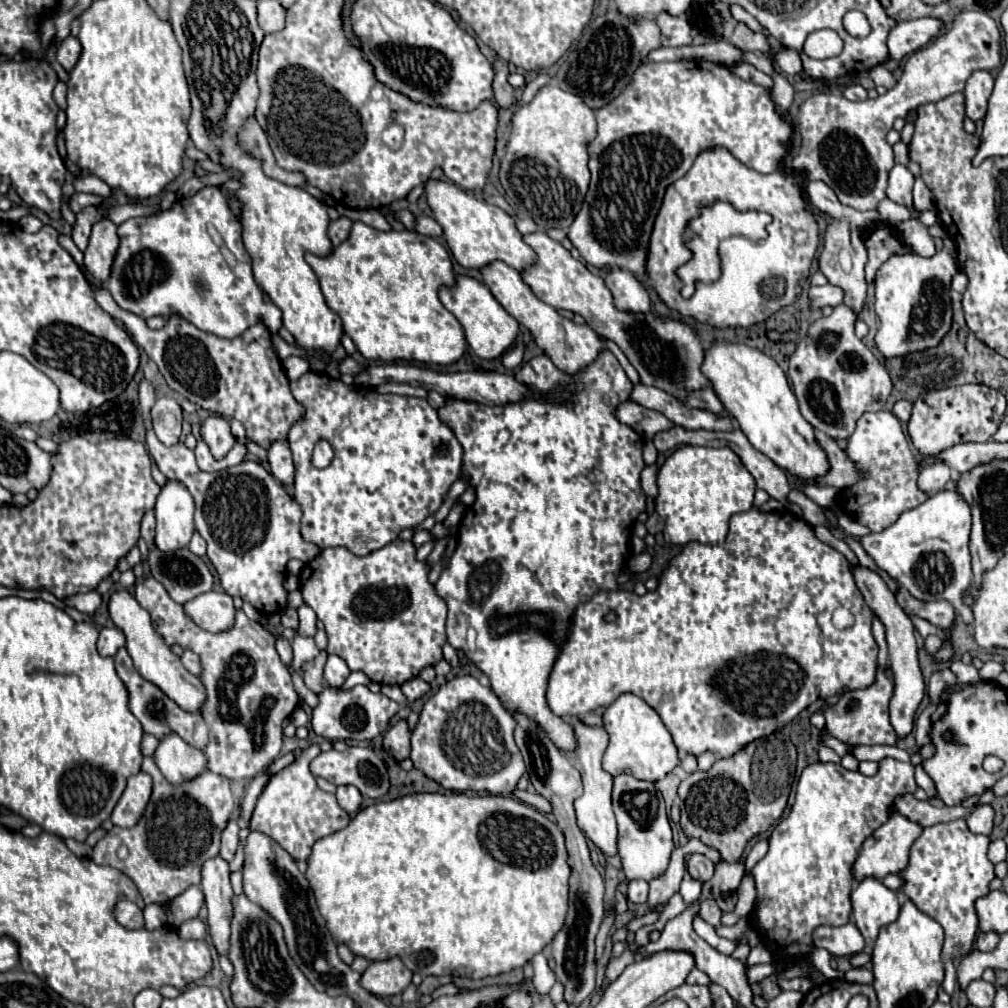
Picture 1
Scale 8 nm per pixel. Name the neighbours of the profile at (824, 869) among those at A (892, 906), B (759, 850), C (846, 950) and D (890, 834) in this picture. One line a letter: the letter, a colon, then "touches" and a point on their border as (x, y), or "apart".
A: touches (850, 901)
B: touches (762, 857)
C: touches (826, 925)
D: touches (862, 845)

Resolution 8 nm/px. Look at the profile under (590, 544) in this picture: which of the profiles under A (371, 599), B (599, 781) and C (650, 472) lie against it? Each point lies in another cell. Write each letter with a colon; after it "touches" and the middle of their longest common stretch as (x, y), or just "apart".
A: touches (447, 611)
B: touches (576, 739)
C: touches (640, 483)

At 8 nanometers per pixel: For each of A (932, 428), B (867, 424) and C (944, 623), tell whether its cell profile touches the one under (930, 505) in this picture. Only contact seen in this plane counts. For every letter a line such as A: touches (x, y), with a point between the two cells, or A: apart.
A: apart
B: touches (899, 516)
C: touches (929, 600)

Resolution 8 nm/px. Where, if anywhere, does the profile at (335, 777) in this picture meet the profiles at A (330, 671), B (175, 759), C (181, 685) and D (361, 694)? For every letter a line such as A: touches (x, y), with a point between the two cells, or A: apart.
A: apart
B: apart
C: apart
D: touches (359, 742)

